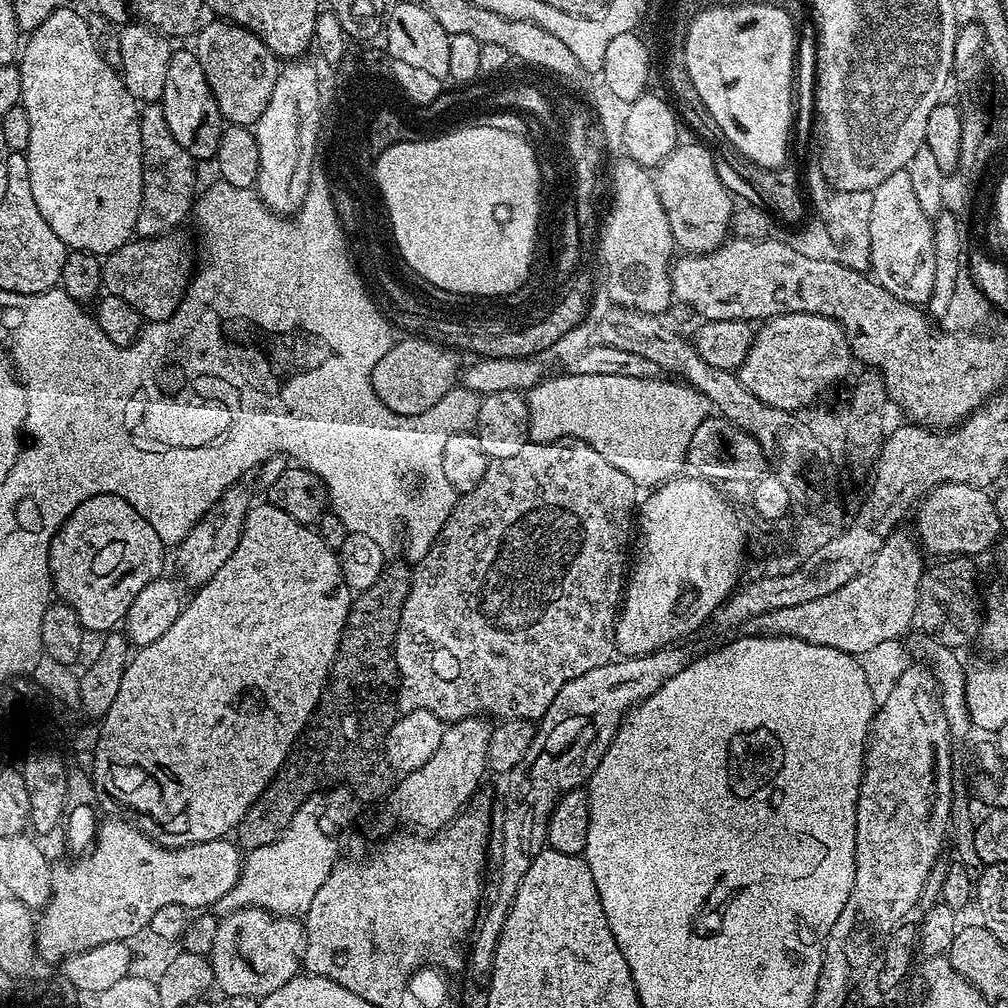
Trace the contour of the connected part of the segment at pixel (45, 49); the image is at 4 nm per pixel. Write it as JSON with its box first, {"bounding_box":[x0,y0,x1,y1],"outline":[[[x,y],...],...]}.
{"bounding_box":[18,6,142,257],"outline":[[[58,6],[38,30],[34,30],[23,41],[22,51],[18,56],[18,67],[21,74],[22,90],[20,103],[24,105],[26,114],[30,117],[30,142],[28,143],[28,165],[30,166],[30,187],[34,193],[34,202],[38,202],[38,210],[42,210],[42,218],[62,242],[69,249],[78,252],[91,252],[92,255],[105,257],[114,250],[118,250],[123,244],[133,239],[138,222],[138,210],[142,202],[142,134],[140,133],[140,108],[138,102],[126,90],[124,79],[120,77],[115,67],[107,65],[103,61],[100,49],[95,45],[94,38],[90,34],[90,26],[85,17],[76,13],[72,8]]]}

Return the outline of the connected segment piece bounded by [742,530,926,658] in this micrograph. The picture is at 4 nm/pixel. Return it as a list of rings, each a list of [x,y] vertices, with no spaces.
[[[897,530],[886,538],[873,560],[850,582],[822,598],[751,616],[742,625],[743,635],[793,636],[802,642],[842,650],[857,658],[882,642],[899,641],[918,616],[920,580],[926,571],[920,554],[921,545],[903,530]]]

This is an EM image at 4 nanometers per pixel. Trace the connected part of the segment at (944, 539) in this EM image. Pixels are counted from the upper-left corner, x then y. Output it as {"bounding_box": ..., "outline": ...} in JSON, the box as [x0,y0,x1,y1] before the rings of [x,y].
{"bounding_box":[915,482,1002,558],"outline":[[[945,482],[929,490],[917,505],[915,514],[919,543],[927,553],[938,554],[940,558],[975,556],[988,547],[991,549],[1002,534],[993,495],[987,489],[964,483]]]}

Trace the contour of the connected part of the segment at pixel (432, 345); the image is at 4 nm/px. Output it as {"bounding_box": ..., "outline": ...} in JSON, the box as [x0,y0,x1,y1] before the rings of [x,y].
{"bounding_box":[372,334,462,416],"outline":[[[416,334],[404,339],[408,340],[398,341],[399,339],[397,339],[388,347],[386,354],[382,354],[382,358],[378,358],[378,366],[374,366],[372,371],[372,385],[374,394],[378,394],[380,401],[394,414],[417,416],[430,410],[439,400],[445,399],[452,388],[457,387],[462,376],[461,353],[449,345],[437,344],[435,340],[421,338]]]}

